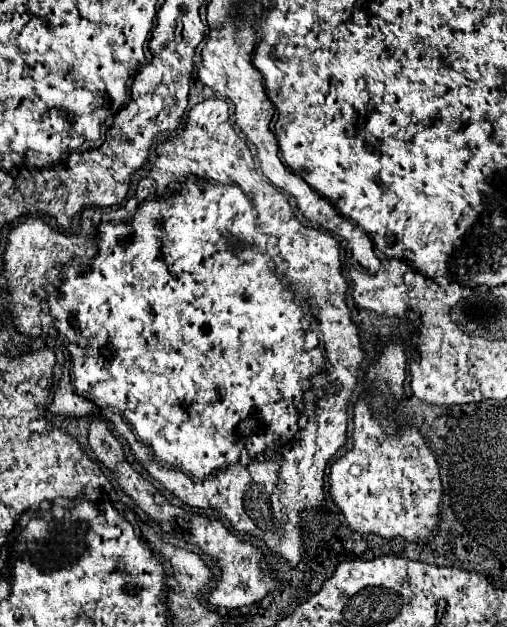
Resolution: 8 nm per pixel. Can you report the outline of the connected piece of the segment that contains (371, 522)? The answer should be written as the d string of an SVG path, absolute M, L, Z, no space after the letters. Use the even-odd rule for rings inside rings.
M359 400L355 406L353 418L353 450L347 452L343 458L335 462L333 474L333 502L343 512L349 526L361 534L379 534L383 538L401 536L405 540L427 540L431 532L437 528L439 518L439 504L441 504L441 480L439 480L439 466L435 462L433 452L427 448L423 436L417 428L405 426L403 432L397 436L389 436L383 426L373 418L373 412L367 400Z

